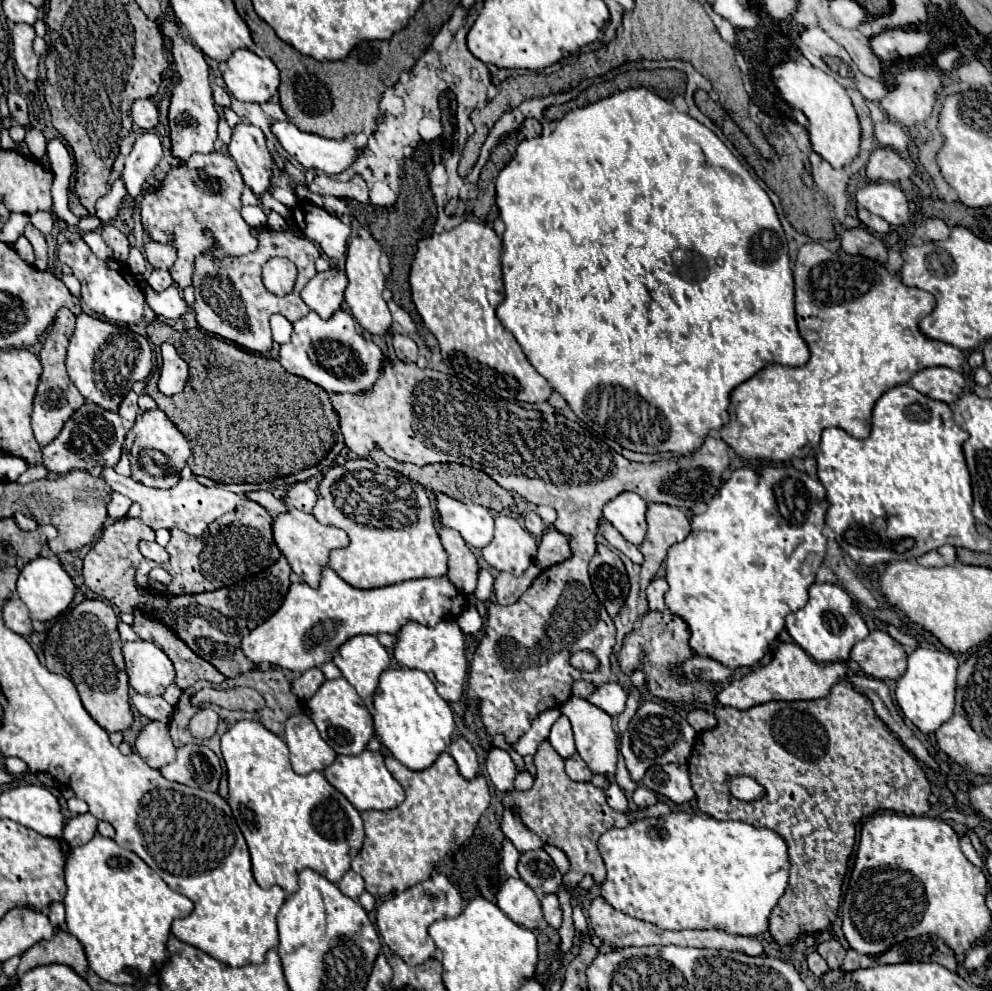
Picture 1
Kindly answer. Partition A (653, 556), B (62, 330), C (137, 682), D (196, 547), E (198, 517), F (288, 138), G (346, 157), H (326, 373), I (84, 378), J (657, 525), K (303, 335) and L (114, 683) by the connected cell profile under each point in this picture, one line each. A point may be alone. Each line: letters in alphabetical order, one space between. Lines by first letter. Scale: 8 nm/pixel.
A J
B
C
D
E
F G
H K
I
L

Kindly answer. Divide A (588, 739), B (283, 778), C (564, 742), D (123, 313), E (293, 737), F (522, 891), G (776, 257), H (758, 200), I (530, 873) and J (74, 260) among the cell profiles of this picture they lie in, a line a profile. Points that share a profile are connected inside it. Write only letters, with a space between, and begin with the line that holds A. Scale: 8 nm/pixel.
A
B
C
D J
E
F
G H
I

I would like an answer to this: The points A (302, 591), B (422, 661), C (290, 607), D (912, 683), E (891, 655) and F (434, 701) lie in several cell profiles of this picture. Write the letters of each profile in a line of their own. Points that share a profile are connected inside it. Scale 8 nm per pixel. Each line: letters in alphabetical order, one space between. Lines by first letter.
A C
B
D
E
F

